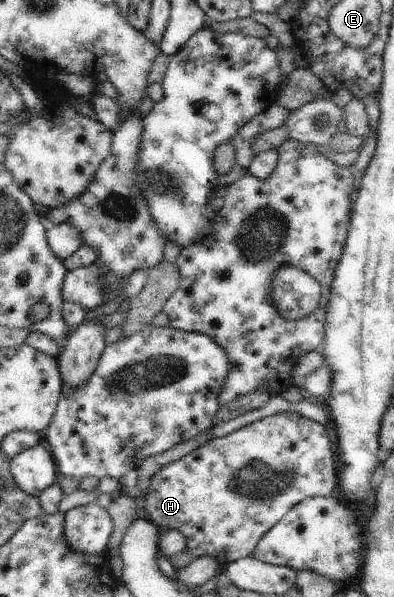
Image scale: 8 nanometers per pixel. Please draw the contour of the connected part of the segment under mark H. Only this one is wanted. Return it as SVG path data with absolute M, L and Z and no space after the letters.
M281 412L272 416L267 416L261 420L253 422L234 431L222 438L209 440L201 445L200 448L194 449L185 457L168 463L158 472L154 473L147 493L145 493L144 507L149 513L150 520L160 529L178 529L183 533L187 540L186 551L192 553L195 558L205 555L216 558L220 567L224 567L231 562L241 558L251 556L256 548L257 542L294 506L303 498L307 499L313 496L331 496L336 494L339 480L337 479L337 467L335 467L335 453L331 451L331 443L334 441L334 434L331 430L321 427L319 422L301 416L296 412Z

